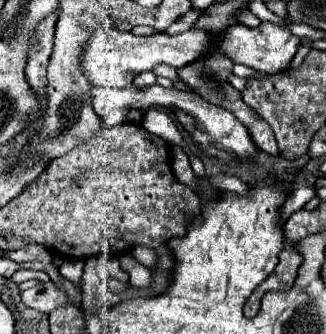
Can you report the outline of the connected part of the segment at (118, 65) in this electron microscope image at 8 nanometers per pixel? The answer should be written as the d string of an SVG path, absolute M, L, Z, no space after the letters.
M99 24L97 32L87 40L83 54L81 54L81 70L89 78L93 86L105 86L105 88L125 88L133 82L133 78L141 72L153 70L157 64L171 64L175 68L185 66L193 60L197 60L201 54L207 54L211 48L209 36L197 30L187 30L175 36L169 36L165 32L157 32L149 38L139 38L131 32L121 32L115 24Z

